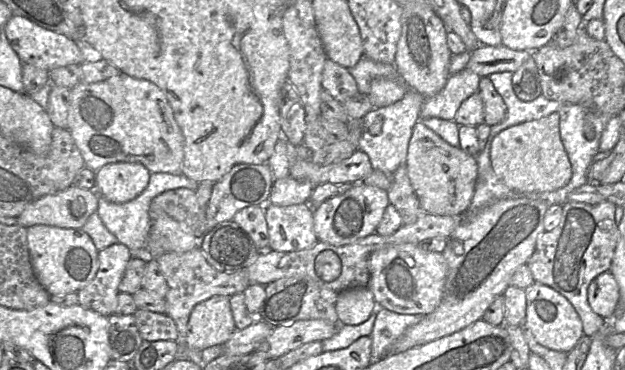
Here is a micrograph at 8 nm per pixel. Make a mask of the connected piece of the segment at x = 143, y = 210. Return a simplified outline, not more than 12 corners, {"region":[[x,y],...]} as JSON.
{"region":[[150,173],[136,198],[113,203],[98,195],[98,215],[132,257],[147,250],[149,206],[159,194],[199,183],[183,174]]}

